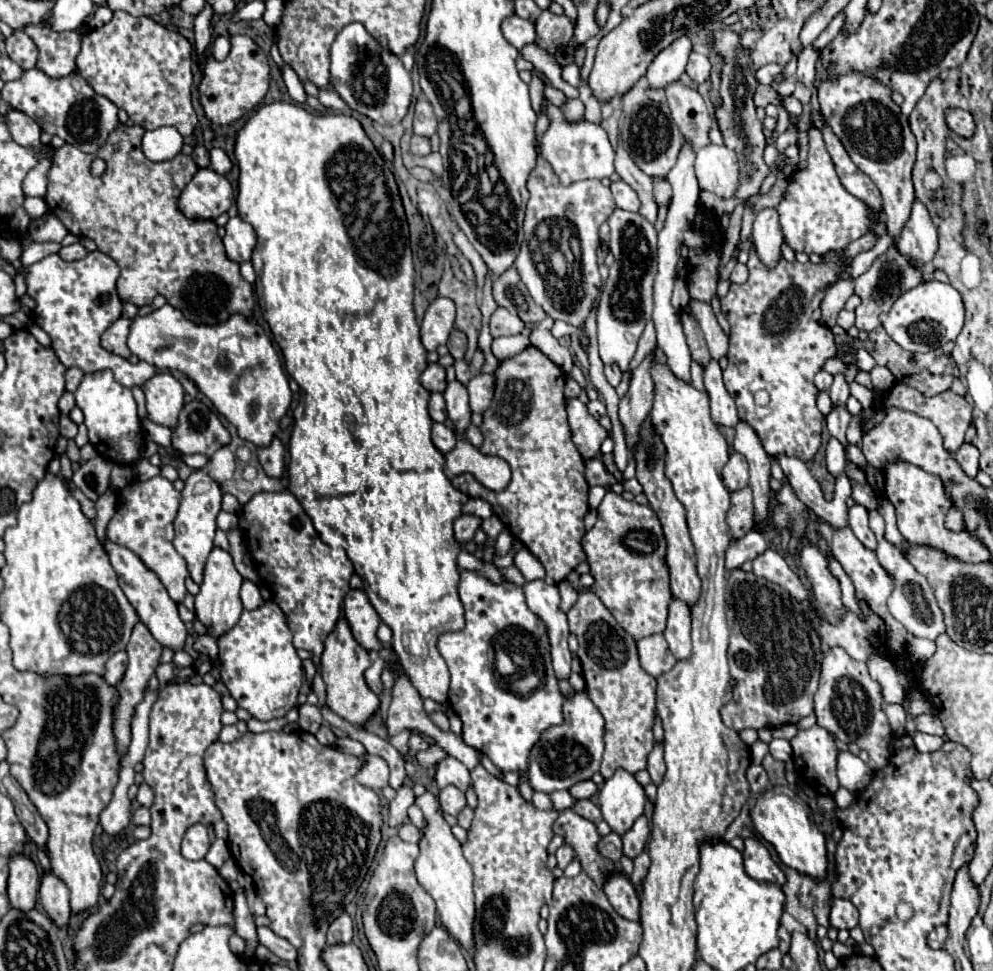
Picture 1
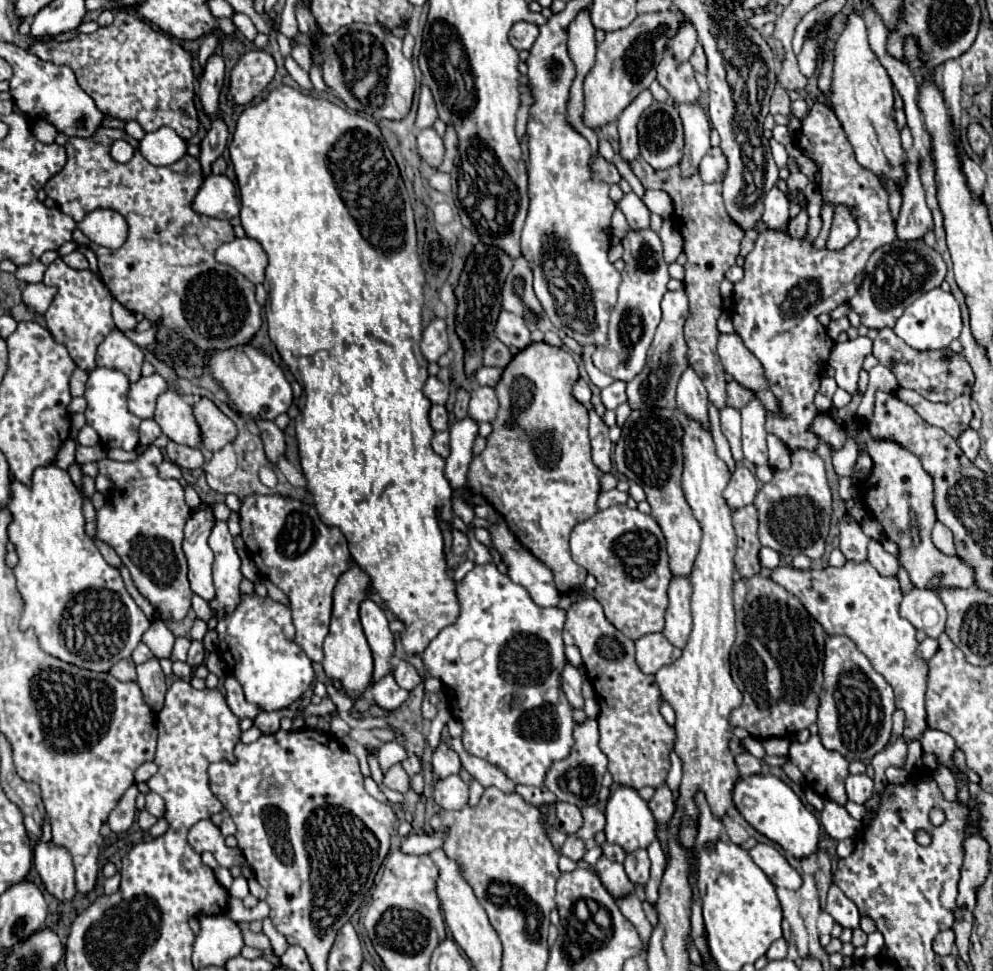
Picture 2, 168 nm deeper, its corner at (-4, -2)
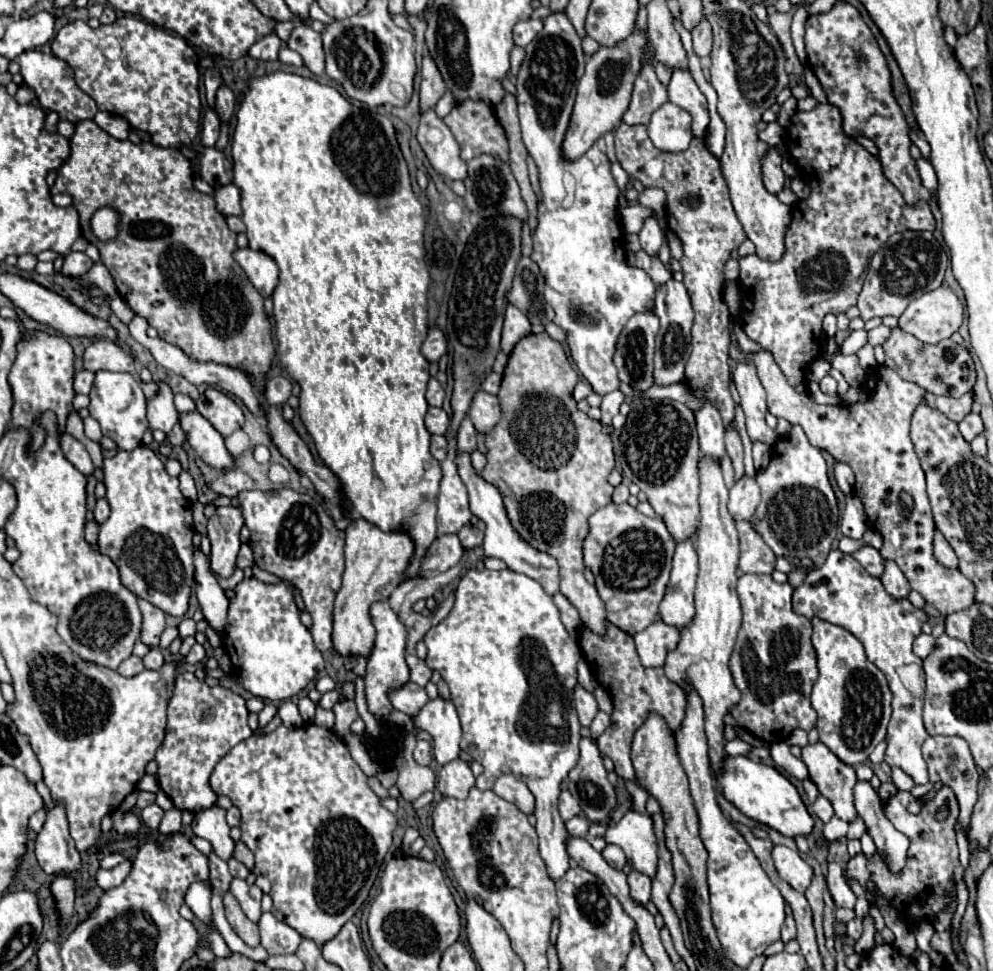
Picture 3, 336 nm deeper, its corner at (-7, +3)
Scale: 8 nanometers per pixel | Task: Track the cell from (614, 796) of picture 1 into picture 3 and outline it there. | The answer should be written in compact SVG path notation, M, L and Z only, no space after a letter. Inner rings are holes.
M630 807L618 823L608 827L604 839L606 843L618 845L636 871L654 877L658 845L654 835L654 823L648 813L638 813Z

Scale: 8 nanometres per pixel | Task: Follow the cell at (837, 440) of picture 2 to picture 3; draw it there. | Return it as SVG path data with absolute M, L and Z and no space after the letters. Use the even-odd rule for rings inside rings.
M730 343L730 359L736 363L752 363L756 367L758 379L768 393L768 411L774 417L786 419L790 425L800 425L814 447L828 451L836 461L852 467L856 475L854 493L860 497L872 527L884 537L880 553L886 559L896 561L902 573L906 571L904 575L910 587L942 615L972 605L976 593L974 583L962 575L960 569L950 569L938 563L932 551L932 535L936 527L926 495L926 477L908 435L910 417L924 401L924 389L900 379L896 371L882 365L874 373L876 389L866 403L818 405L808 395L796 393L788 385L784 373L768 351L744 351L738 343Z

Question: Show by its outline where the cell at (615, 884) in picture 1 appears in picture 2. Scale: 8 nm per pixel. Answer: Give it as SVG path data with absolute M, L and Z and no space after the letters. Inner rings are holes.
M601 856L595 864L595 870L597 870L599 878L605 882L605 888L615 898L621 898L621 896L627 896L629 892L633 892L633 884L629 882L629 878L625 874L623 864L617 864L617 862Z

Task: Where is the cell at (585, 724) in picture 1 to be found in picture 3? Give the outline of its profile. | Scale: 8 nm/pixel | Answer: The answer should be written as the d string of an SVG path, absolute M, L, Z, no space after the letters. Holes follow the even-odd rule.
M580 739L580 759L578 765L568 773L566 783L568 791L578 799L590 821L598 823L610 817L616 805L616 791L608 781L602 753L594 739Z

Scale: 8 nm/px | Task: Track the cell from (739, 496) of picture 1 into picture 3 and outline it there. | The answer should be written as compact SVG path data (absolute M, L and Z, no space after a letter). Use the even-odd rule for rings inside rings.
M738 521L736 529L740 535L740 565L738 567L744 573L772 573L776 555L764 543L764 539L756 533L754 525L750 521Z

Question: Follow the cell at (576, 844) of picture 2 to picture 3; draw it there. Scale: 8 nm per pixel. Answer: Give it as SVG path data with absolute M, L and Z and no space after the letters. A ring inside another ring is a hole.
M576 817L576 819L566 821L566 829L572 837L586 837L588 835L588 825L590 825L590 821L584 819L584 817Z

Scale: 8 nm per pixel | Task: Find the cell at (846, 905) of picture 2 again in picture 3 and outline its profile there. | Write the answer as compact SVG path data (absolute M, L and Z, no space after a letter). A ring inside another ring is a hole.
M836 863L828 865L828 877L826 877L830 895L836 903L836 907L846 907L846 909L854 909L856 903L856 895L852 893L846 877L844 877L844 869Z

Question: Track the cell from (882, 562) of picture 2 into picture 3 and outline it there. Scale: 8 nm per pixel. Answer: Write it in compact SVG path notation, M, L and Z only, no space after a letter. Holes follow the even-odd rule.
M884 559L884 573L882 573L880 581L882 581L882 585L886 587L886 591L888 591L892 597L896 597L896 599L906 597L908 591L910 591L908 579L906 579L904 573L896 567L894 561Z

